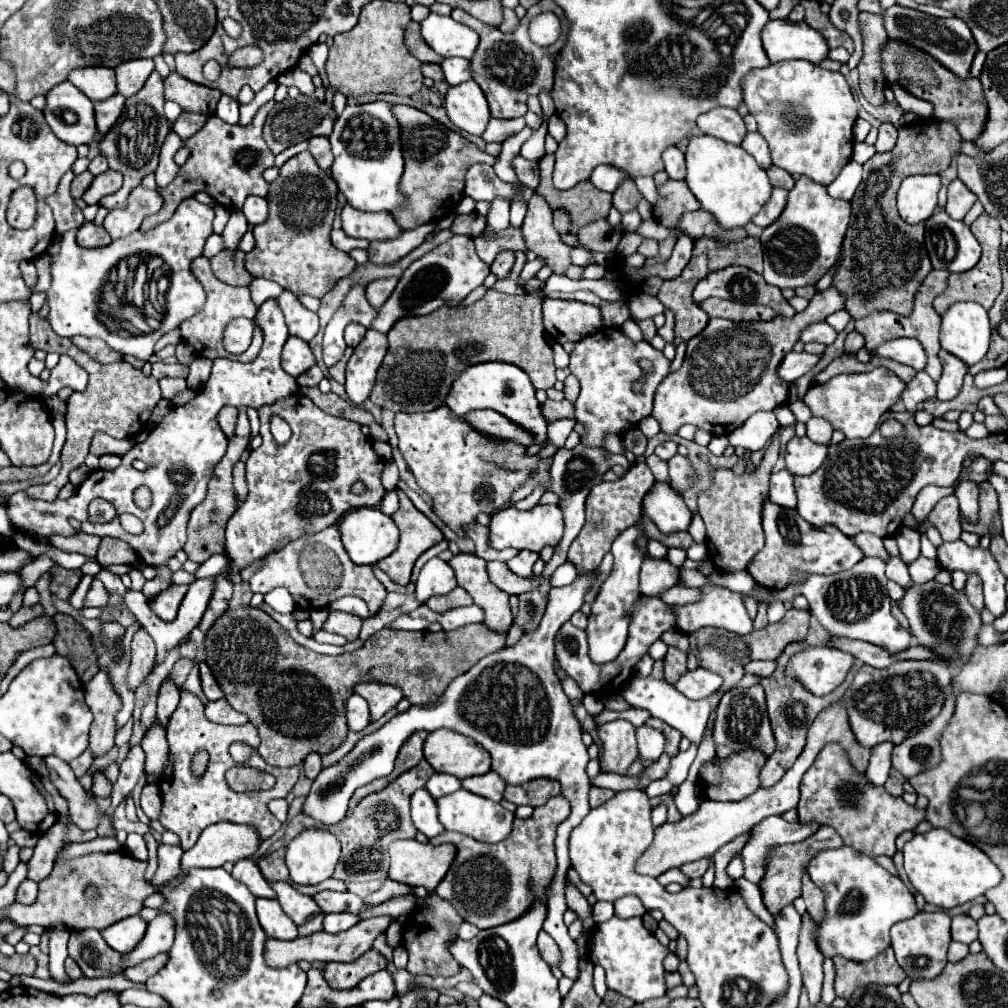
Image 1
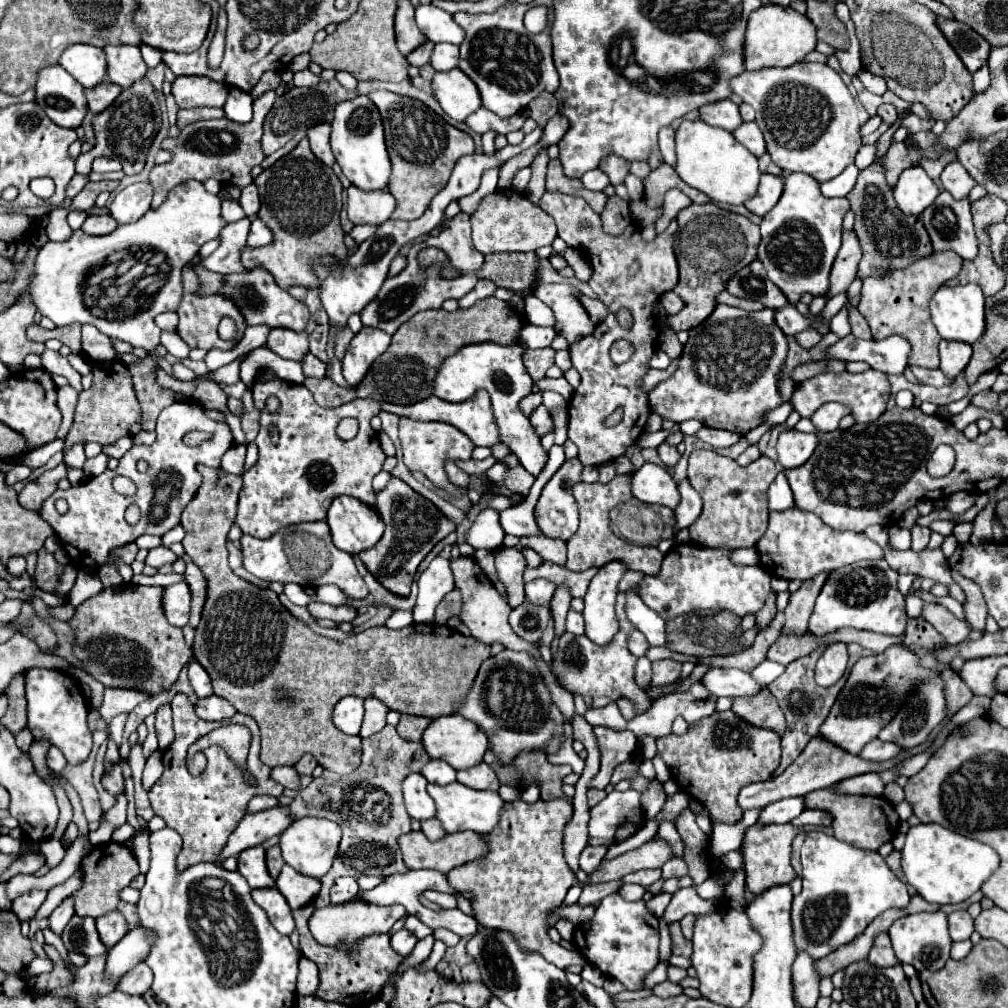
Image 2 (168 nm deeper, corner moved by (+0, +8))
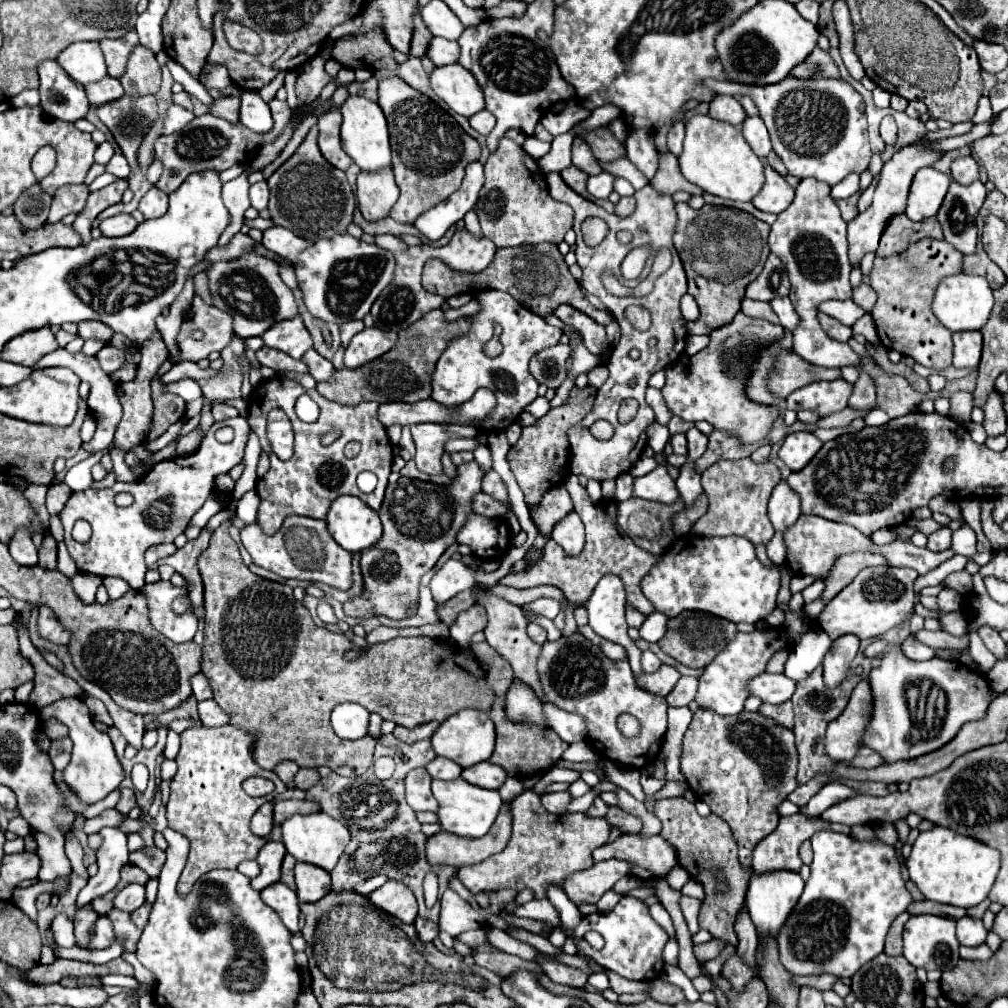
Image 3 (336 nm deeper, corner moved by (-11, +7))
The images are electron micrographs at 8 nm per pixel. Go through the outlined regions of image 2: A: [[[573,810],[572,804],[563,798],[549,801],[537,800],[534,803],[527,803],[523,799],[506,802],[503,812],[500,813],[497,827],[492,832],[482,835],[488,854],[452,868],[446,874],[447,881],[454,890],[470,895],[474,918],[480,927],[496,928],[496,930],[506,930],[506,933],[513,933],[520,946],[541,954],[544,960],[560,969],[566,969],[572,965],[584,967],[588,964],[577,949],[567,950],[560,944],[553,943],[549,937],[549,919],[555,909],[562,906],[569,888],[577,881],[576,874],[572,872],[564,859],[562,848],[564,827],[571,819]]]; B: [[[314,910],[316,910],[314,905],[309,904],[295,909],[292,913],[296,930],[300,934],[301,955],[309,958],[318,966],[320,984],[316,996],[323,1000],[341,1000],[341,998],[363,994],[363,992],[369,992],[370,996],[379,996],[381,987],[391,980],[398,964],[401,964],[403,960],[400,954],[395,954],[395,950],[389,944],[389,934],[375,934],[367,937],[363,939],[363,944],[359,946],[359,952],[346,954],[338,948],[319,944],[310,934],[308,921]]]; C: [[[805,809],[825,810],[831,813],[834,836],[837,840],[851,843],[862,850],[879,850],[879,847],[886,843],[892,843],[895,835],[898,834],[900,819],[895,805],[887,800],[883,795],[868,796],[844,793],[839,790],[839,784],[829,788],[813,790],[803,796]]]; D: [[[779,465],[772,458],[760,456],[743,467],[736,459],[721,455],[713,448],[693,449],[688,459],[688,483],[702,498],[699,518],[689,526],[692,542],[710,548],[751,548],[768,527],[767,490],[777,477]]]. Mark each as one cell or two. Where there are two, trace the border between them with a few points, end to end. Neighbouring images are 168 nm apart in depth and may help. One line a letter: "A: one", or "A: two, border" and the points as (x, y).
A: one
B: one
C: one
D: one

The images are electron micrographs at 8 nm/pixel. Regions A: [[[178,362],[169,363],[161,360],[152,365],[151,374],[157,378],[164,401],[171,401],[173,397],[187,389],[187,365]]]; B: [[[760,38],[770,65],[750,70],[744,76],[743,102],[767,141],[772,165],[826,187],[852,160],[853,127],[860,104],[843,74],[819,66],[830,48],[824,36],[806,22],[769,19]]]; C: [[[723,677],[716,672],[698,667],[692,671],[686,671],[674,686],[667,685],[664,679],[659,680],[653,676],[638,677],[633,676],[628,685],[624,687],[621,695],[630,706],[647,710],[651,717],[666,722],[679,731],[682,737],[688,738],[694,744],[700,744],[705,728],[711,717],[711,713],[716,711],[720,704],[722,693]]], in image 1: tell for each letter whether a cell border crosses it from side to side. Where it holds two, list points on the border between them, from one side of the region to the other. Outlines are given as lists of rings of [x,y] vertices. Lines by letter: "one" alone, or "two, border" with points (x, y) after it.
A: two, border (186, 378), (166, 376), (158, 379)
B: two, border (770, 64), (787, 59), (806, 59), (818, 65)
C: two, border (673, 687), (692, 700), (698, 700), (712, 693), (717, 693)

